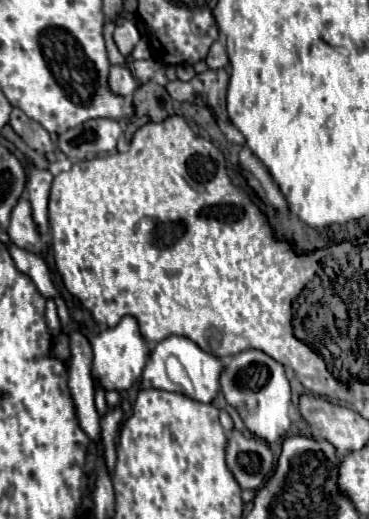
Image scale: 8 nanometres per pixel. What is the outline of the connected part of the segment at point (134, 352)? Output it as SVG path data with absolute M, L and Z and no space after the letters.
M123 316L117 326L103 330L99 336L91 340L91 346L93 346L93 356L95 356L93 378L99 380L105 390L131 388L139 380L149 358L149 342L143 338L139 330L139 322L133 316Z

